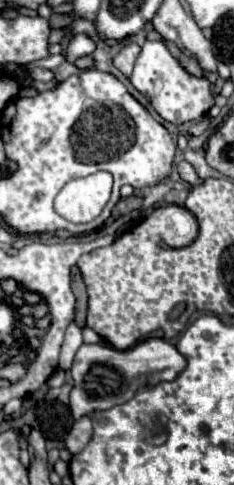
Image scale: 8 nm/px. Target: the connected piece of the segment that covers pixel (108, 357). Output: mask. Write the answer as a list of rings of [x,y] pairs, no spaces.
[[[148,338],[130,350],[116,350],[108,344],[82,344],[72,362],[74,388],[70,392],[72,418],[78,420],[94,410],[108,410],[116,404],[128,402],[140,384],[158,384],[162,380],[174,380],[186,366],[186,358],[168,342],[160,338]]]

